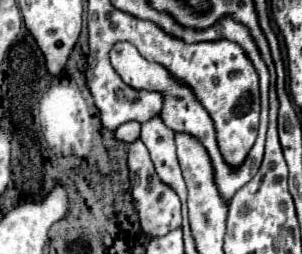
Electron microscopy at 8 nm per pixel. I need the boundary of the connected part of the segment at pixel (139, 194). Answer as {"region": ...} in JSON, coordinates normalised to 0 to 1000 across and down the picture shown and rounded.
{"region":[[[467,547],[440,555],[427,579],[427,720],[434,720],[434,776],[447,831],[460,839],[460,894],[487,933],[533,933],[553,925],[560,909],[599,894],[603,839],[599,795],[593,776],[553,736],[553,728],[520,728],[520,689],[507,665],[507,642],[493,626],[493,594],[480,587],[480,563]]]}

